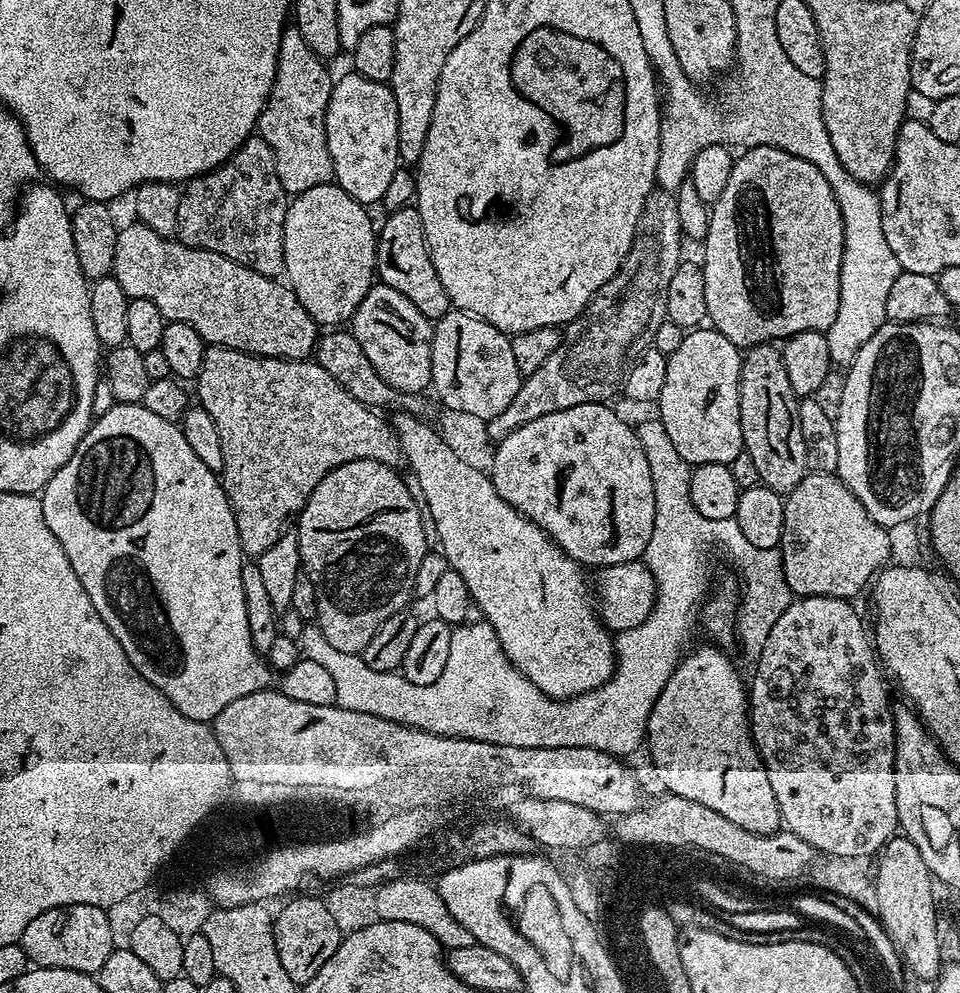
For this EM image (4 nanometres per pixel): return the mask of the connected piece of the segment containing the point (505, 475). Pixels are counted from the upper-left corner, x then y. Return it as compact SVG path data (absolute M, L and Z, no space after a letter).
M607 403L583 404L570 406L554 414L542 414L542 418L534 418L534 422L526 422L518 426L506 438L502 438L496 445L496 453L492 456L490 475L494 490L528 520L534 521L549 538L556 543L570 558L574 558L582 566L596 564L597 569L605 568L611 564L621 564L631 560L640 560L646 550L646 542L650 542L650 534L654 534L654 482L650 478L650 465L646 463L646 454L642 454L642 446L636 437L636 429L627 424L614 409L608 408Z

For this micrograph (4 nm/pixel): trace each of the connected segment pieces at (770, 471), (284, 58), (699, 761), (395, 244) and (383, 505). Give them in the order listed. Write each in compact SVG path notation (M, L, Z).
M771 343L753 344L740 361L740 421L744 451L754 458L760 484L787 494L798 486L806 474L806 442L802 442L802 426L798 426L798 398L786 375L784 357Z
M295 26L285 27L282 42L278 46L278 62L274 86L270 90L268 100L260 115L258 135L274 150L274 158L278 166L278 178L284 191L289 194L299 194L314 186L322 186L333 179L332 159L326 142L326 110L332 93L333 77L328 77L325 61L310 46L306 46L306 38Z
M711 643L708 644L694 649L685 660L683 657L673 667L668 681L662 686L662 692L658 694L658 698L650 710L648 731L646 733L646 749L648 748L649 754L652 755L652 768L656 771L657 778L664 783L662 788L665 793L680 795L682 798L692 799L696 803L710 807L712 810L716 810L718 814L722 814L723 817L730 819L735 825L742 827L743 830L750 831L751 834L774 835L776 832L781 831L782 828L780 811L778 810L778 798L774 798L774 790L770 787L768 772L761 766L760 753L756 751L756 745L752 742L750 731L750 696L746 691L745 681L744 684L740 681L735 668L732 666L727 654L724 653L727 651L721 650Z
M405 206L397 212L387 213L383 218L384 225L379 225L376 238L376 276L379 283L398 290L402 298L418 306L427 320L440 320L452 308L452 303L428 253L420 211L414 206Z
M377 460L346 462L330 470L330 474L314 486L310 498L298 514L300 525L295 525L294 531L300 544L302 572L310 578L310 582L314 582L314 590L318 594L315 623L320 625L326 642L339 652L362 653L374 634L378 633L378 626L382 626L390 614L409 607L408 599L414 596L418 566L430 550L430 544L424 537L426 520L421 505L410 484L408 489L407 482L396 471L393 465Z

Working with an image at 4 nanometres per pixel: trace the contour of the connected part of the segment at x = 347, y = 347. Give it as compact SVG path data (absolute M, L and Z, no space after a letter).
M328 330L319 337L314 349L314 359L326 370L351 396L358 398L366 407L373 410L403 410L405 412L423 413L424 396L415 392L400 392L389 386L385 380L370 366L370 358L366 358L366 350L358 346L358 338L352 336L348 330Z

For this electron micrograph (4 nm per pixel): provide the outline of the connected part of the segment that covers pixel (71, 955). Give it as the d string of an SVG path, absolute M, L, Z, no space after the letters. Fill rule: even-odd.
M75 904L69 908L51 908L46 914L38 914L34 922L22 930L19 944L24 947L29 961L38 968L61 968L75 972L95 974L102 962L113 952L110 918L105 909L98 906Z

